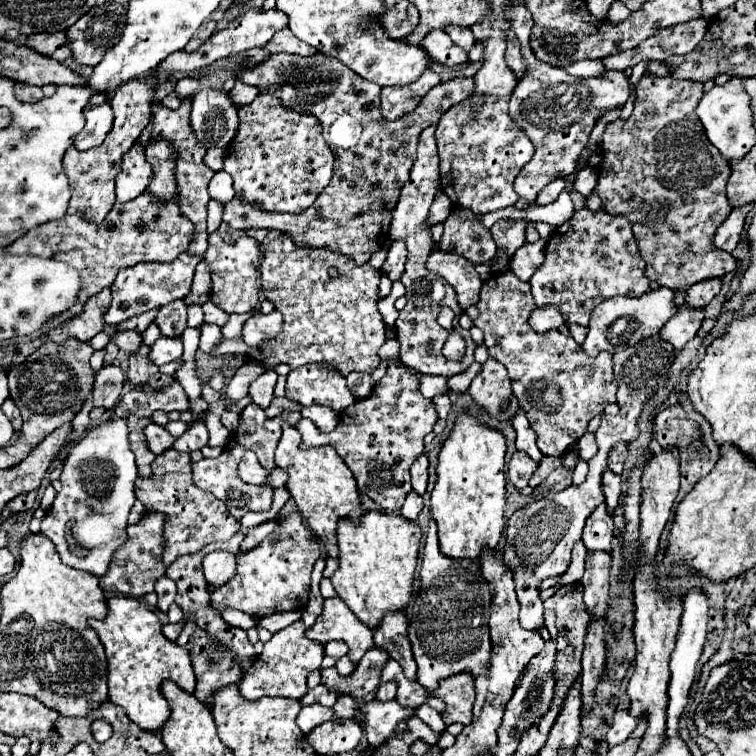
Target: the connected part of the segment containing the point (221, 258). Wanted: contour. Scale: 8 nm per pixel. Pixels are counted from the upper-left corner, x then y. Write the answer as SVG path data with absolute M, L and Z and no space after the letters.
M221 224L209 234L209 248L203 262L211 268L213 290L211 302L227 314L245 314L259 308L259 278L257 268L261 264L261 252L257 240L249 238L243 230L233 230L229 224Z

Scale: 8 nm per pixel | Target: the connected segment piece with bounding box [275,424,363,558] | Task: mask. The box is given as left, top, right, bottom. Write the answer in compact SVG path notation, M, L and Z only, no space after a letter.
M289 424L283 426L283 436L275 450L275 462L279 468L289 472L287 490L295 498L299 514L319 536L319 540L325 546L325 552L331 558L337 558L339 556L337 538L335 538L337 522L341 518L347 518L357 524L357 522L361 522L361 516L363 516L361 492L357 488L357 482L355 482L351 470L347 468L347 464L341 460L341 456L331 446L319 446L319 448L307 448L307 450L301 448L301 434L299 434L299 430L291 428Z

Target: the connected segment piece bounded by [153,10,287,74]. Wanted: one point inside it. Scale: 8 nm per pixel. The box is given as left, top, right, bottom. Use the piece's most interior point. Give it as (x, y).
(255, 28)

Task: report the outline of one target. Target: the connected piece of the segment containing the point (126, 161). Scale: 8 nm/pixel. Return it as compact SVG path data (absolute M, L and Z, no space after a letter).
M137 140L123 157L122 171L116 178L116 199L125 202L131 198L137 198L145 192L145 186L149 178L153 178L153 168L145 160L143 144Z

